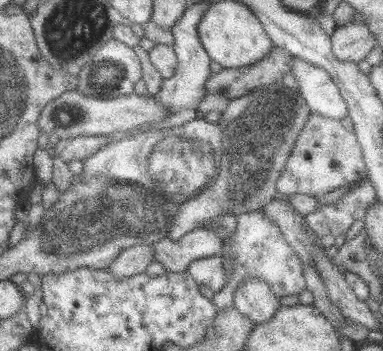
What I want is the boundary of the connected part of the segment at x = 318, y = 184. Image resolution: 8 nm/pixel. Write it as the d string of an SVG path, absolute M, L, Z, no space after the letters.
M311 112L276 179L276 191L286 196L307 194L316 198L339 187L353 184L365 178L366 173L351 119L347 116L339 120L328 119Z

